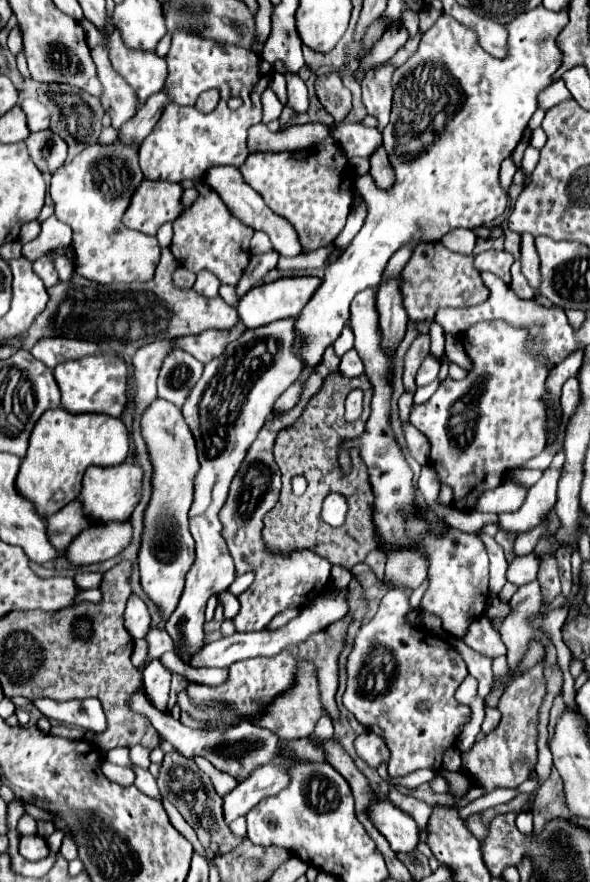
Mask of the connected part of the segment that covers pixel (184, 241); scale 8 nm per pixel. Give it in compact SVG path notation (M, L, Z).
M205 176L195 180L195 188L199 196L193 202L193 206L185 210L185 214L179 220L173 222L175 236L169 248L177 260L189 262L189 272L199 274L201 270L209 270L221 280L221 284L237 284L249 264L249 242L255 230L245 226L227 210L219 194L207 184Z

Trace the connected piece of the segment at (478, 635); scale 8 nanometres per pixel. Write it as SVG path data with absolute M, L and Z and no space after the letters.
M477 618L467 634L463 636L463 642L477 650L479 654L487 656L487 658L495 658L495 656L501 656L501 654L507 654L505 650L505 644L501 642L501 634L495 630L493 622L487 620L487 618Z

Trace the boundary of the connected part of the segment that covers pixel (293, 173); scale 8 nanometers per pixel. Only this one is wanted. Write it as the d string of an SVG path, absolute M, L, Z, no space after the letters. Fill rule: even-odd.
M331 136L305 162L295 162L289 154L249 154L241 166L241 174L275 214L295 224L305 252L329 246L341 234L353 202L355 172Z

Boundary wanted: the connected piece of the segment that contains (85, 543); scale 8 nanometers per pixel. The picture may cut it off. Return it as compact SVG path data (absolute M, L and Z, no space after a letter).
M129 522L93 524L85 528L65 550L65 560L75 566L89 566L93 562L103 562L121 552L131 540Z

